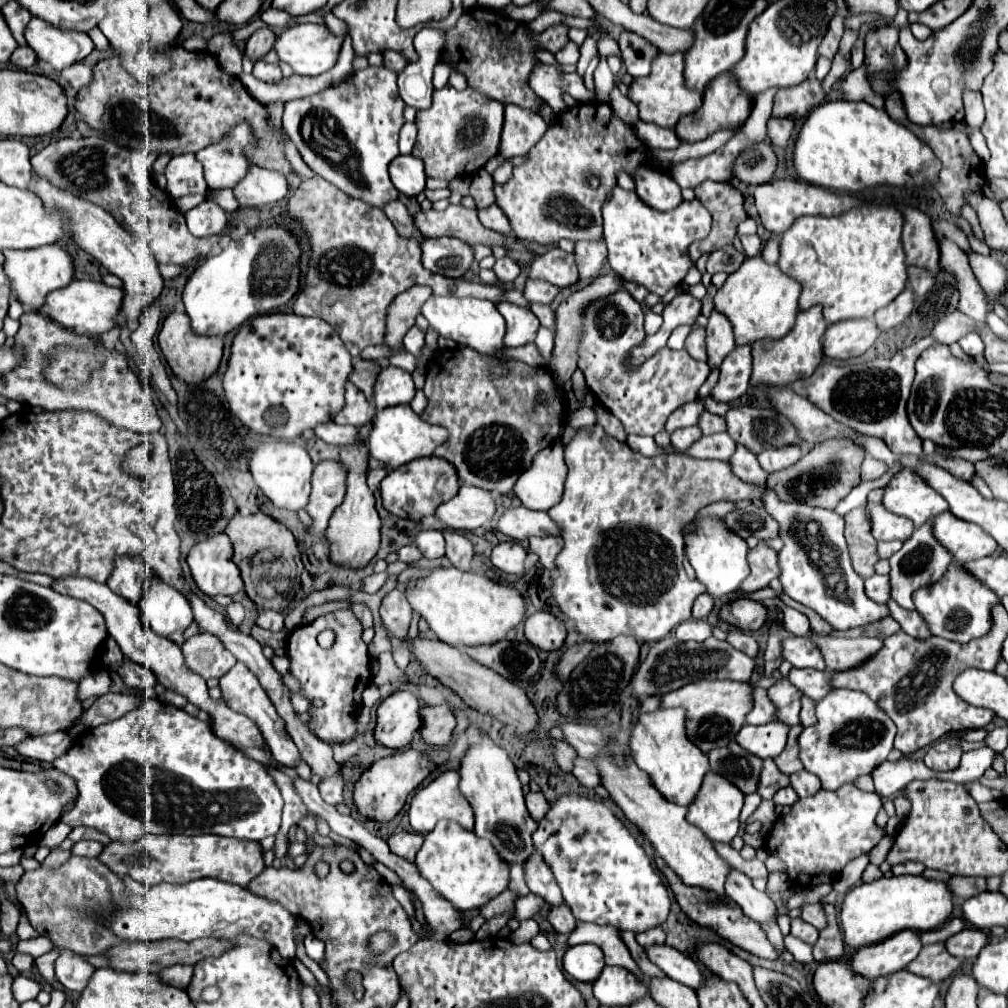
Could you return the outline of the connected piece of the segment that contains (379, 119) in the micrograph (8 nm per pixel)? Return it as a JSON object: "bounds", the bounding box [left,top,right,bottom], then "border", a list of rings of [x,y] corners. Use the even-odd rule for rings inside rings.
{"bounds":[283,67,405,209],"border":[[[367,67],[363,71],[353,71],[343,81],[333,83],[325,87],[321,93],[315,93],[311,97],[295,99],[285,103],[283,111],[283,127],[289,133],[291,141],[299,149],[303,161],[323,179],[339,187],[343,193],[349,193],[351,197],[357,197],[373,207],[383,209],[385,203],[391,203],[399,197],[399,191],[393,187],[387,167],[391,159],[399,155],[397,139],[399,131],[405,123],[403,117],[405,103],[399,97],[397,89],[397,73],[387,67]]]}

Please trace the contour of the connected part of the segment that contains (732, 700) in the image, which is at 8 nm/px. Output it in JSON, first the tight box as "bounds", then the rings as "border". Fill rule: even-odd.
{"bounds":[661,681,753,753],"border":[[[699,681],[689,683],[677,691],[663,695],[661,707],[685,707],[687,709],[687,735],[689,739],[699,745],[703,753],[709,753],[717,747],[727,747],[731,739],[739,733],[745,725],[747,713],[753,709],[753,687],[751,683],[737,683],[737,681]]]}

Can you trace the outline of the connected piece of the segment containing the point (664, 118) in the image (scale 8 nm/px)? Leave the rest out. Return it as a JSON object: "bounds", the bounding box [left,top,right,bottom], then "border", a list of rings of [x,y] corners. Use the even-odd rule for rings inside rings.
{"bounds":[627,53,701,127],"border":[[[659,53],[651,63],[651,73],[647,77],[637,77],[629,85],[627,95],[639,109],[639,119],[655,123],[659,127],[675,127],[683,115],[691,115],[701,107],[701,93],[689,91],[683,79],[683,53]]]}

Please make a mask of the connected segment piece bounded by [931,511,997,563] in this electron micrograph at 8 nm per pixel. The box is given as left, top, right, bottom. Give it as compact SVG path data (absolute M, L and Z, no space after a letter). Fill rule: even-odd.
M949 511L937 515L931 525L937 541L941 541L943 547L947 547L961 563L983 559L997 551L997 543L991 535L987 535L985 531L981 531L981 527L969 521L957 519Z

